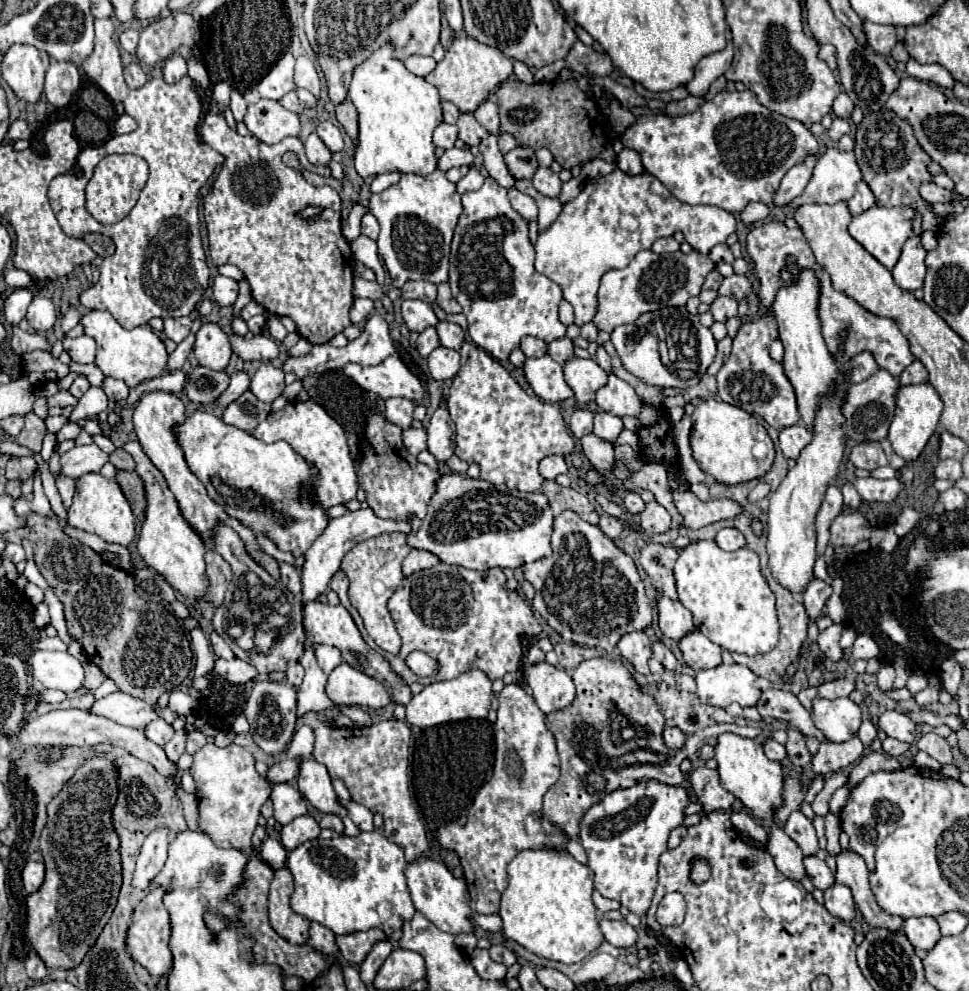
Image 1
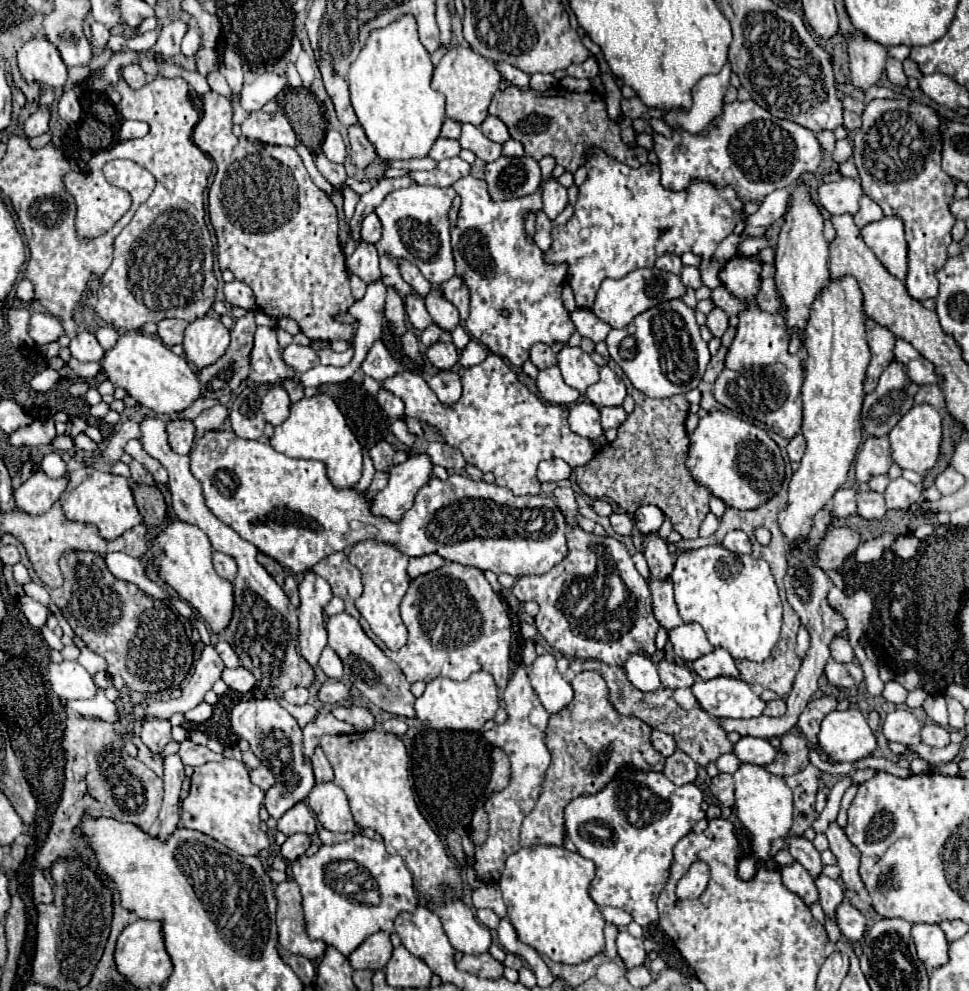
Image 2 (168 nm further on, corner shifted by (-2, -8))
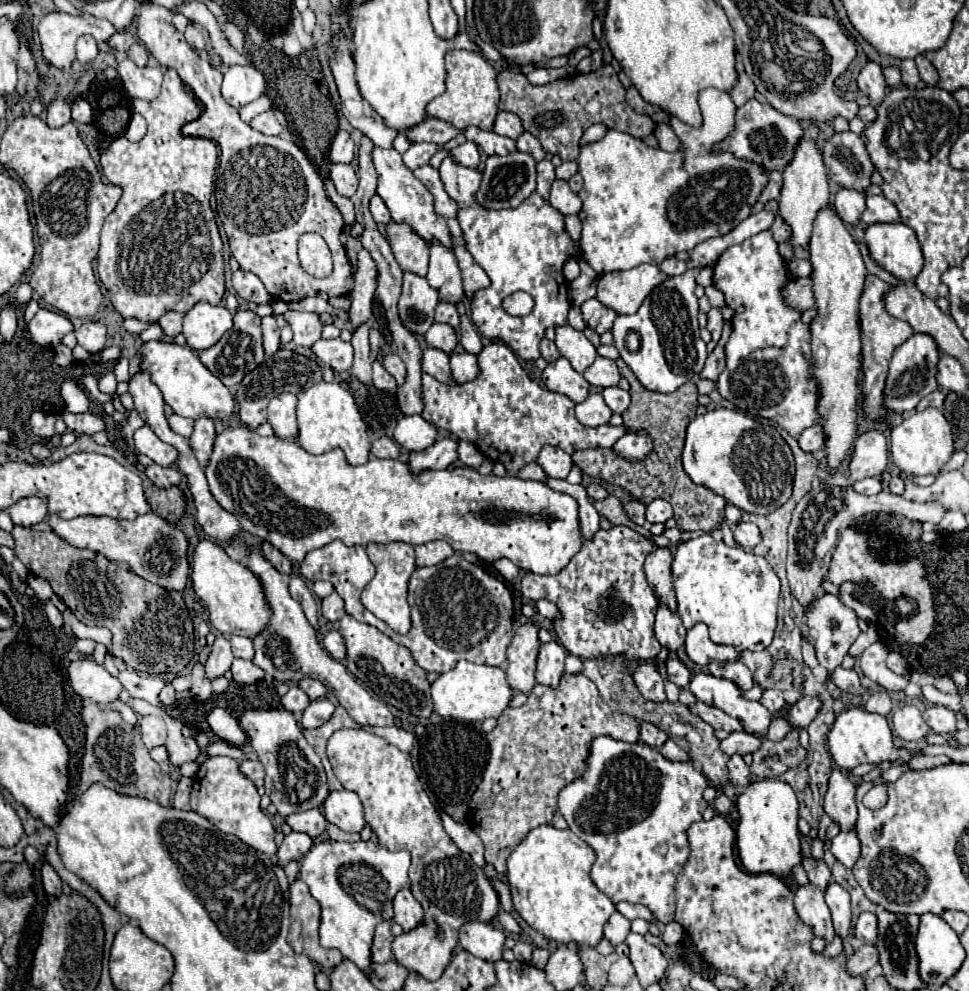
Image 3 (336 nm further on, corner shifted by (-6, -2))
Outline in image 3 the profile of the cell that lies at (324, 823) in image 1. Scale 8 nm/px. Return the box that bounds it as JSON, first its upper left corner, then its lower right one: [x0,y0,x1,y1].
[328,825,360,841]

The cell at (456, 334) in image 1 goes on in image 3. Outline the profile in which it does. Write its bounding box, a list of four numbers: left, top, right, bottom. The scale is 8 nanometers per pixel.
[426,241,464,303]

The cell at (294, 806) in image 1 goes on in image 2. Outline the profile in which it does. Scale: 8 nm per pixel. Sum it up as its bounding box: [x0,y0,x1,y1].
[278,803,316,835]

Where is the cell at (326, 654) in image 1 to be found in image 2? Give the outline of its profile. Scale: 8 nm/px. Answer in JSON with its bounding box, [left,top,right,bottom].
[318,647,344,679]

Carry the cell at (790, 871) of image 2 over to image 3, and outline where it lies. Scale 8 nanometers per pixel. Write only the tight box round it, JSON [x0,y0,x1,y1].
[794,885,836,943]

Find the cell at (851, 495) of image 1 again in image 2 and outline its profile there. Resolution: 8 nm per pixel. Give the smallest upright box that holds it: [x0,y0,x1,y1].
[858,491,886,519]

